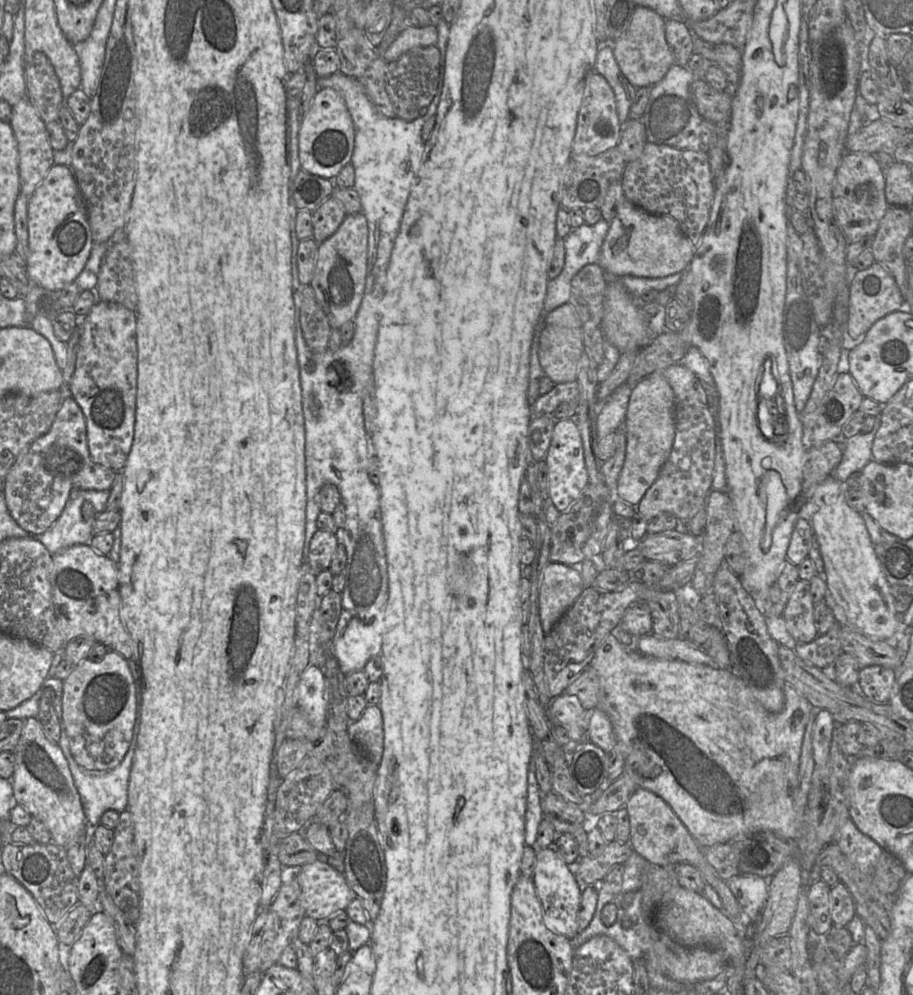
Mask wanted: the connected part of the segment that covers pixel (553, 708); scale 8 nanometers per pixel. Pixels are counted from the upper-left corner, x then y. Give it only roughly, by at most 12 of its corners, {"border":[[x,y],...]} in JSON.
{"border":[[562,693],[548,711],[577,742],[587,739],[589,712]]}

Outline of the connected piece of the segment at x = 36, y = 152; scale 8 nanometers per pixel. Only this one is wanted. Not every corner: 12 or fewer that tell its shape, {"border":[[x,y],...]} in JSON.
{"border":[[28,97],[12,106],[20,193],[30,198],[51,166],[46,125]]}

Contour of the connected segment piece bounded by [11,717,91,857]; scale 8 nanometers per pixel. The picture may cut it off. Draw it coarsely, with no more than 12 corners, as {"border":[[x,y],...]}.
{"border":[[24,721],[17,803],[67,849],[91,828],[58,743]]}

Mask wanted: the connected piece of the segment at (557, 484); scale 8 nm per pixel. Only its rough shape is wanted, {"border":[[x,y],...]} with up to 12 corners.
{"border":[[574,418],[556,420],[544,459],[564,512],[588,483]]}

